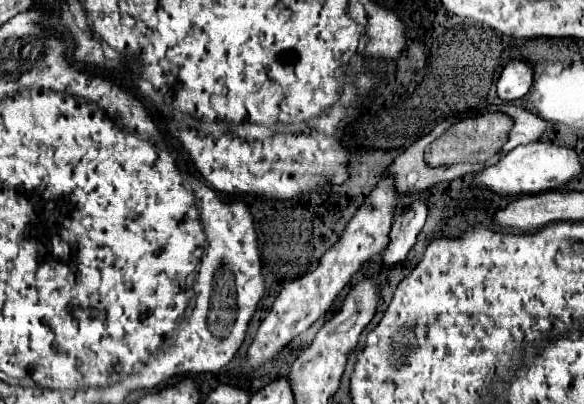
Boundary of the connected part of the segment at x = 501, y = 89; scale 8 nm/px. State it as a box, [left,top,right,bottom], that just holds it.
[497,60,533,102]

